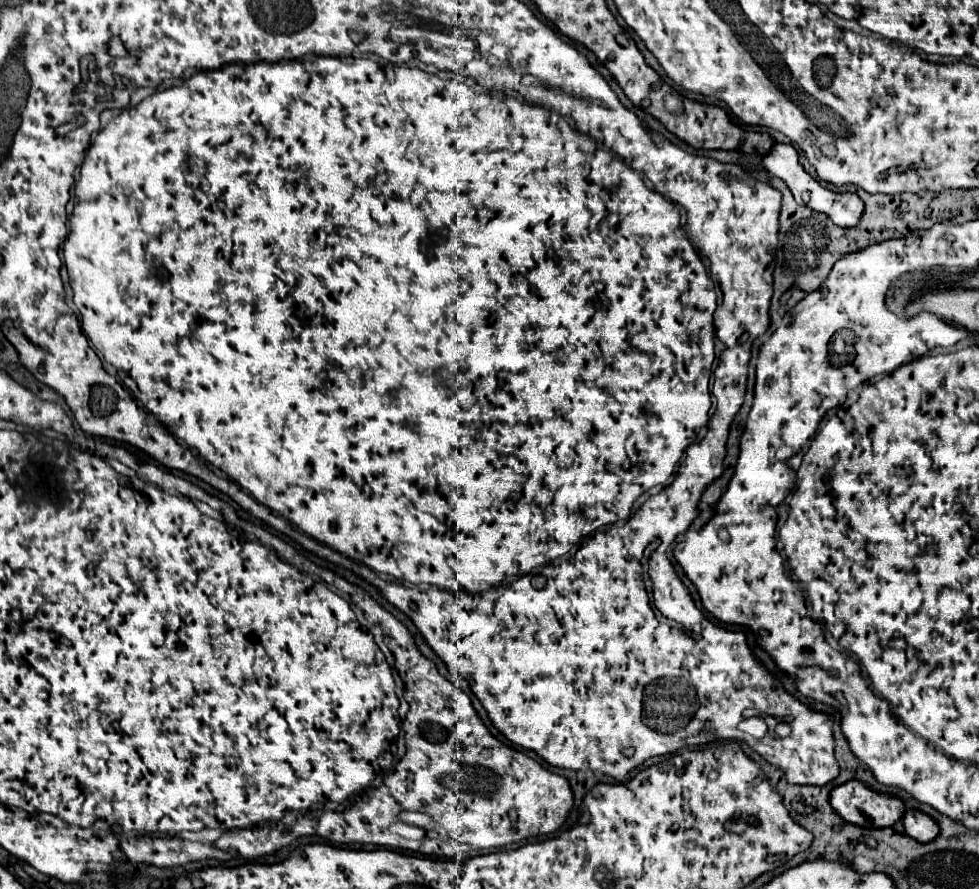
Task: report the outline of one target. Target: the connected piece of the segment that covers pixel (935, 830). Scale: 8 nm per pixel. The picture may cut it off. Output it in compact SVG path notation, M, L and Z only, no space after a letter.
M908 809L902 823L906 827L906 833L912 839L918 839L920 843L928 843L928 841L936 839L938 833L940 833L938 823L930 815L926 815L926 813L918 811L918 809Z

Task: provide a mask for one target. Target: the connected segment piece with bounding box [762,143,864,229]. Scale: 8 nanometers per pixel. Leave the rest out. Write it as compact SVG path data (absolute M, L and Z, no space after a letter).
M776 143L776 145L772 147L772 151L762 157L762 165L764 165L772 175L780 177L780 179L790 187L790 191L792 191L792 195L794 195L794 199L796 199L798 205L804 203L804 205L808 205L808 207L814 209L814 211L826 213L838 227L844 227L844 229L856 227L856 225L860 223L860 217L862 217L862 213L864 213L864 203L862 203L862 199L860 199L856 193L848 193L848 191L846 191L846 193L836 193L836 191L830 191L830 189L818 185L818 181L816 181L814 177L810 177L810 175L804 171L804 167L800 165L800 161L798 161L798 151L796 151L792 145Z

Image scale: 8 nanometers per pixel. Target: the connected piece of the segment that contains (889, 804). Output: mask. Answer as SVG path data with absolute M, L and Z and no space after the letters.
M856 779L834 787L830 803L842 819L862 827L892 827L906 811L902 799L876 793Z

